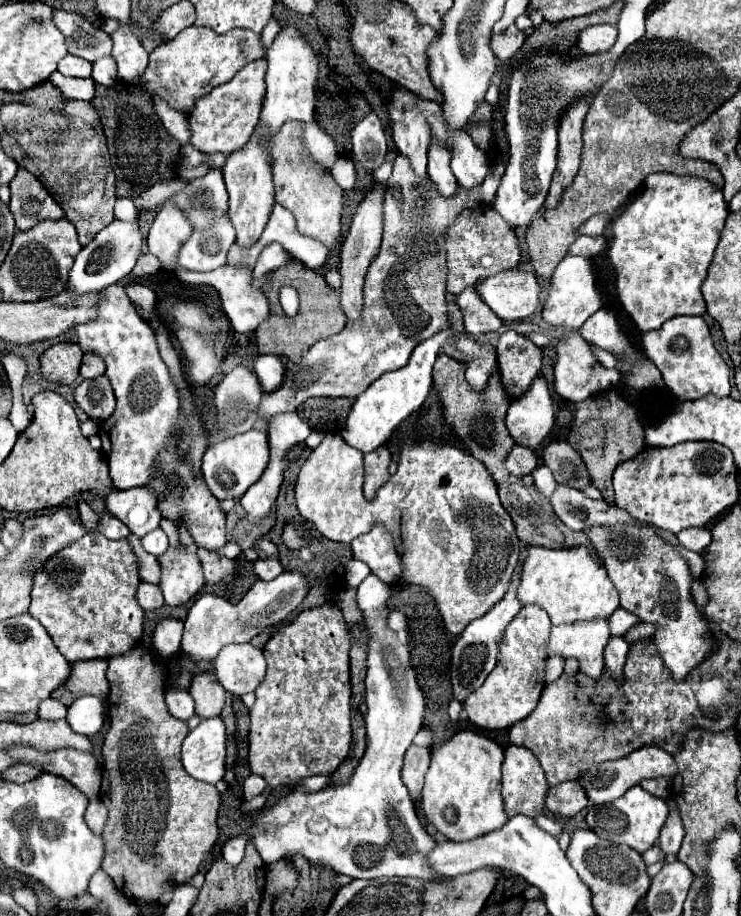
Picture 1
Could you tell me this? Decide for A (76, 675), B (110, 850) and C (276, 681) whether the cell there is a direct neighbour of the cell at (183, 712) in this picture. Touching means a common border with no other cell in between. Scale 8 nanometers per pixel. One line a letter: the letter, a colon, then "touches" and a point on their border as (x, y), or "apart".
A: apart
B: touches (169, 710)
C: apart

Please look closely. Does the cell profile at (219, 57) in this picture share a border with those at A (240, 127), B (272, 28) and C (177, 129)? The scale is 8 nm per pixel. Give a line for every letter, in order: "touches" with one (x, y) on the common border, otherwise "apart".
A: touches (222, 83)
B: touches (262, 41)
C: touches (168, 103)

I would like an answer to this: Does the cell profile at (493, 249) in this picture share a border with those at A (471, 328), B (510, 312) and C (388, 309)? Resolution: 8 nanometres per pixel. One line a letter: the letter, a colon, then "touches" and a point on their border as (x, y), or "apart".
A: touches (464, 288)
B: touches (496, 273)
C: touches (445, 240)

